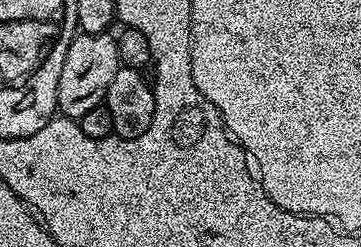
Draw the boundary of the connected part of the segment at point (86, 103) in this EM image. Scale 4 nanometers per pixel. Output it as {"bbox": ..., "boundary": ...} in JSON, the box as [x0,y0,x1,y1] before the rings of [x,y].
{"bbox":[57,33,119,120],"boundary":[[[75,33],[66,49],[64,68],[60,68],[57,113],[63,118],[77,120],[84,116],[84,112],[103,105],[108,84],[112,84],[112,76],[116,76],[119,65],[118,40],[113,33]]]}

